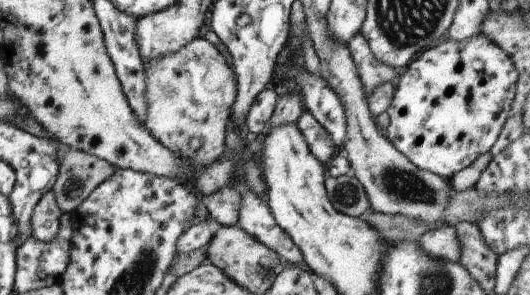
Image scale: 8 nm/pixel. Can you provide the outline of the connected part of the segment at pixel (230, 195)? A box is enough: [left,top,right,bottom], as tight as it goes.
[205,186,240,226]

